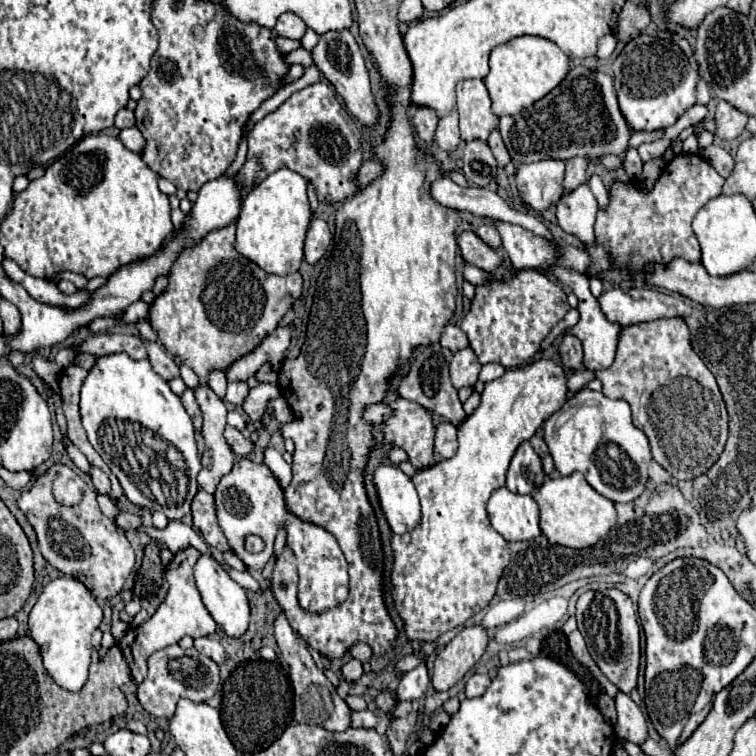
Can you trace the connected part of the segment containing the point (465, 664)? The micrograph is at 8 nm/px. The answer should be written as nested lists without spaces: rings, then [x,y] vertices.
[[[466,626],[462,632],[458,632],[446,644],[446,648],[436,654],[432,670],[434,688],[452,688],[482,658],[488,640],[488,632],[482,626]]]

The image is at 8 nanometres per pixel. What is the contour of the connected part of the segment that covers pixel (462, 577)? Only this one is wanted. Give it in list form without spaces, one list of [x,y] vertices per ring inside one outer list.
[[[540,358],[518,368],[508,368],[500,378],[484,386],[480,406],[458,426],[458,452],[448,460],[418,470],[412,478],[422,502],[422,522],[412,532],[392,536],[394,602],[410,640],[434,642],[440,634],[464,624],[470,616],[486,608],[496,594],[496,584],[510,562],[510,550],[508,542],[490,526],[486,502],[496,488],[506,484],[506,470],[520,442],[530,440],[544,420],[562,408],[566,392],[566,372],[556,358]]]

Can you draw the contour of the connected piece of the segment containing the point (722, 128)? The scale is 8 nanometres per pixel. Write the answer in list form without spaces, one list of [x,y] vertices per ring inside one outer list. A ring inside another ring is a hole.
[[[720,100],[716,106],[716,122],[718,122],[716,136],[722,140],[732,140],[740,136],[740,132],[746,128],[748,118],[750,116],[746,116],[746,112],[738,112],[738,108],[728,104],[726,100]]]

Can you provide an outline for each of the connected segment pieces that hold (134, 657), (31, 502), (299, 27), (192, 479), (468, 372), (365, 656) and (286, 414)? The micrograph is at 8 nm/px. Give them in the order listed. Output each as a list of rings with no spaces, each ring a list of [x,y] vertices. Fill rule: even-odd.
[[[186,548],[186,550],[180,550],[180,552],[174,554],[170,564],[166,566],[166,580],[170,582],[170,590],[166,594],[166,600],[160,604],[160,608],[142,626],[130,628],[124,636],[122,650],[124,650],[124,656],[128,660],[128,666],[132,670],[132,678],[134,678],[136,684],[140,684],[144,680],[146,660],[156,650],[178,644],[182,636],[198,638],[198,636],[214,634],[218,630],[218,624],[214,622],[214,618],[210,616],[210,612],[206,610],[206,606],[200,598],[200,592],[198,592],[194,574],[192,574],[192,568],[198,562],[198,556],[200,556],[200,552],[196,548]]]
[[[54,465],[32,484],[30,490],[24,490],[18,506],[38,534],[42,556],[60,572],[82,580],[98,600],[110,600],[120,594],[128,574],[134,568],[134,550],[116,522],[100,512],[94,488],[86,486],[82,490],[84,496],[76,506],[64,506],[54,500],[52,482],[58,467]]]
[[[284,12],[284,14],[278,18],[276,26],[274,26],[274,32],[276,32],[278,36],[292,38],[292,40],[300,40],[306,30],[308,30],[306,22],[304,22],[300,16],[292,14],[292,12]]]
[[[126,352],[96,356],[94,366],[88,370],[88,376],[86,376],[86,380],[82,382],[82,388],[80,388],[80,418],[82,418],[82,426],[88,434],[90,444],[102,456],[102,460],[110,466],[110,470],[118,476],[118,480],[124,488],[124,494],[128,496],[128,500],[132,504],[136,504],[140,508],[160,510],[171,521],[181,520],[185,515],[191,513],[191,503],[198,492],[198,472],[202,470],[196,440],[194,440],[192,418],[184,410],[180,398],[170,390],[168,382],[162,380],[152,370],[148,360],[134,360]],[[110,420],[134,420],[134,422],[142,424],[144,428],[152,430],[154,434],[162,436],[162,440],[170,442],[172,446],[176,446],[182,452],[187,467],[188,492],[181,504],[171,507],[158,506],[148,496],[142,496],[142,492],[138,490],[136,484],[128,484],[128,476],[116,464],[110,464],[110,448],[106,448],[106,444],[102,444],[102,424],[110,424]]]
[[[472,348],[458,350],[450,362],[450,378],[456,390],[474,388],[480,374],[480,362]]]
[[[356,644],[356,646],[350,650],[350,654],[352,654],[356,660],[360,660],[362,664],[364,664],[364,662],[370,662],[370,658],[372,658],[372,650],[370,650],[366,644]]]
[[[280,396],[280,398],[276,398],[276,400],[270,400],[270,410],[272,410],[272,414],[274,414],[274,418],[280,422],[280,424],[284,424],[284,422],[288,422],[288,420],[292,420],[292,412],[290,412],[290,406],[288,406],[288,402]]]

